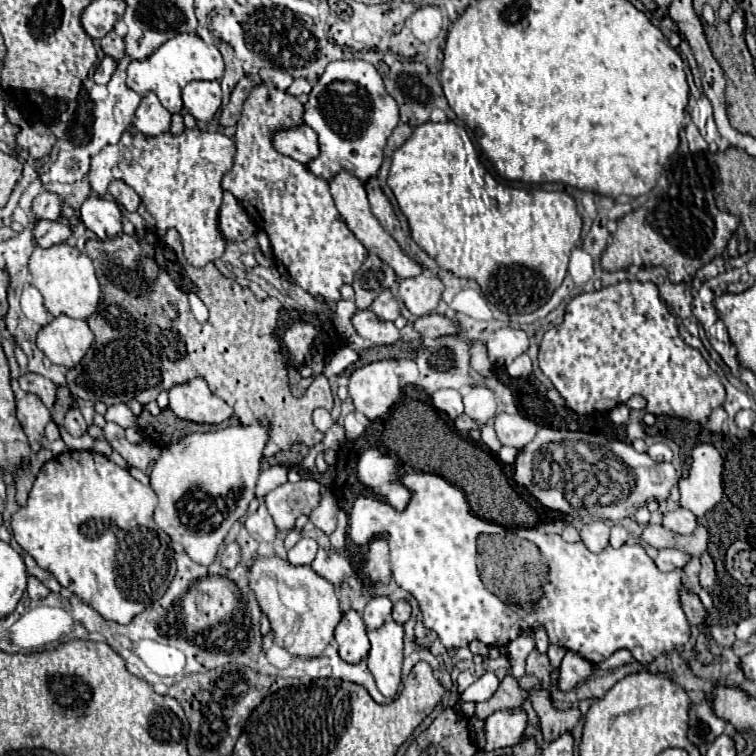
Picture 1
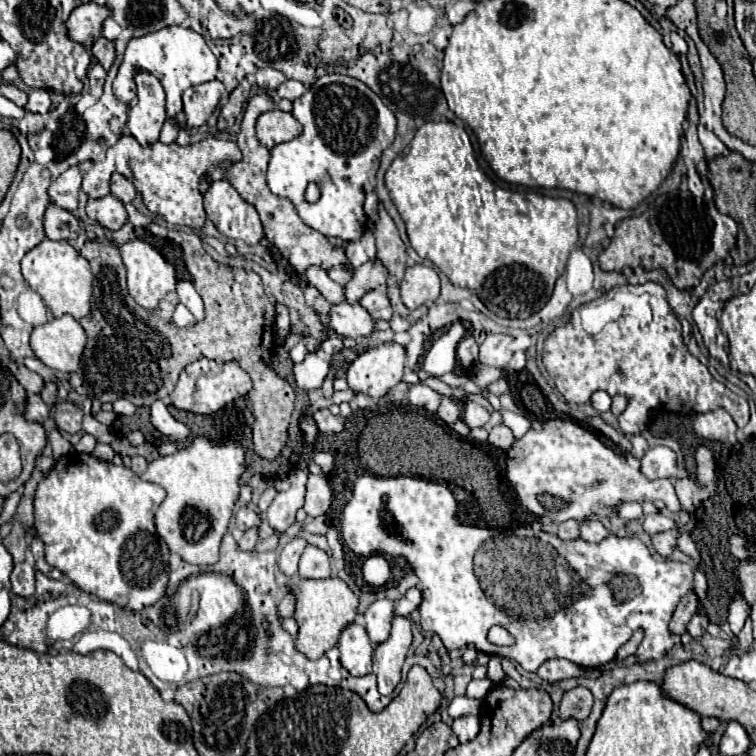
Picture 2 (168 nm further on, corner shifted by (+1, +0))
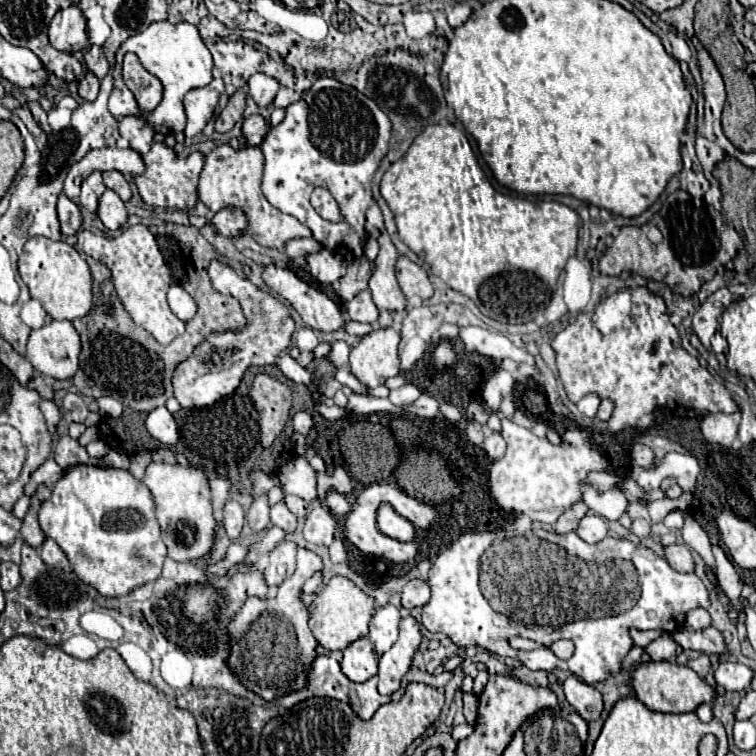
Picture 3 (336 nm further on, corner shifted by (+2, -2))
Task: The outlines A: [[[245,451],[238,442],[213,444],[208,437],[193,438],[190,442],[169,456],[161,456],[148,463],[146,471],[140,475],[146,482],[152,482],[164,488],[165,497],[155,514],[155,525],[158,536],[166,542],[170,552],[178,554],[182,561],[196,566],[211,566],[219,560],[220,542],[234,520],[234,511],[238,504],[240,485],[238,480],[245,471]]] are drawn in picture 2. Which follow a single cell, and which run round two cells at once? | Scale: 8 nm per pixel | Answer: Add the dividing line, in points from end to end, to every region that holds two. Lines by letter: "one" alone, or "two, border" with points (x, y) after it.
A: one

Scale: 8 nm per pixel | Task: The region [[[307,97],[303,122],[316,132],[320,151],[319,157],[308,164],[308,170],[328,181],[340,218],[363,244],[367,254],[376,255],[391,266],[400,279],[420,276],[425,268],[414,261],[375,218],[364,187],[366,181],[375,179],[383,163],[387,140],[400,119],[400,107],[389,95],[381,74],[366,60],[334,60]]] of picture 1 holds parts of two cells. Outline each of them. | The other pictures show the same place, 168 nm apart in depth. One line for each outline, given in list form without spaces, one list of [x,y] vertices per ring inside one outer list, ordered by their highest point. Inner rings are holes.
[[[360,59],[334,60],[307,97],[303,122],[316,132],[320,151],[308,170],[327,181],[341,170],[352,172],[364,183],[375,179],[387,140],[400,119],[400,107],[389,95],[375,65]]]
[[[341,170],[328,183],[334,206],[338,210],[340,218],[345,221],[345,225],[353,232],[357,240],[363,244],[367,254],[376,255],[391,266],[395,275],[400,279],[413,278],[425,272],[423,265],[414,261],[414,258],[408,255],[407,250],[402,249],[392,234],[389,234],[375,218],[367,199],[368,190],[364,187],[364,182],[361,182],[352,172]]]

